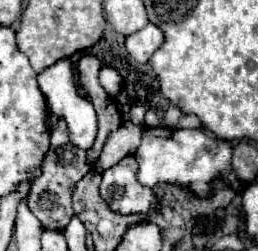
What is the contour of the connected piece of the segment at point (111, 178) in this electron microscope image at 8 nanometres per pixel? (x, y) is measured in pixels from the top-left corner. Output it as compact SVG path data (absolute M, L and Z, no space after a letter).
M126 156L116 166L102 172L100 196L108 208L118 214L150 212L156 204L154 192L136 180L134 156Z

